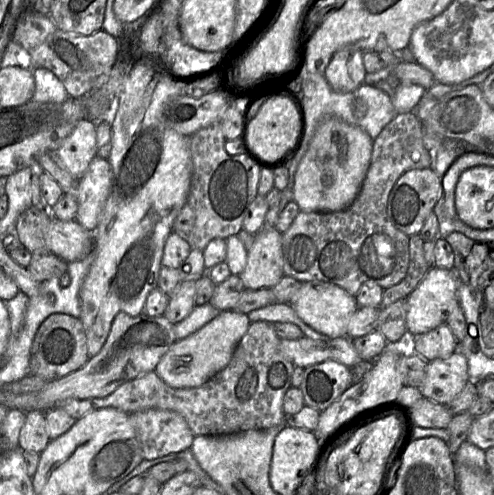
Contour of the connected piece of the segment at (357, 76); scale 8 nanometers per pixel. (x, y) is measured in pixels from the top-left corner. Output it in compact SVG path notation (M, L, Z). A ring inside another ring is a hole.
M345 47L333 55L324 77L334 91L348 93L364 84L363 54L357 47Z

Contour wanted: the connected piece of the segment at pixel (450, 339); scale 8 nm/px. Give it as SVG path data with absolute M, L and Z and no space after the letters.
M446 323L414 337L414 355L427 362L447 359L457 351L457 348L458 342Z

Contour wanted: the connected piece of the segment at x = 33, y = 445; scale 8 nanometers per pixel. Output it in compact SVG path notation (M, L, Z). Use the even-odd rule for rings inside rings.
M45 411L26 412L24 425L19 435L19 448L22 451L40 454L48 445L50 438L46 431Z

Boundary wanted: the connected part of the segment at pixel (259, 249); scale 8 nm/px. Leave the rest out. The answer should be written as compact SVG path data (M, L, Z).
M264 224L255 234L246 266L239 276L245 289L272 289L284 276L283 265L282 233Z

